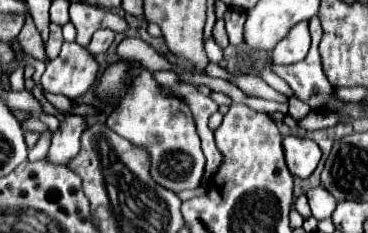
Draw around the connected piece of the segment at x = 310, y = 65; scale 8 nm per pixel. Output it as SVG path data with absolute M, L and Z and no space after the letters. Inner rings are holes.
M318 17L310 19L310 35L312 35L312 47L310 47L306 59L286 65L286 67L278 67L276 63L272 63L270 69L280 79L284 79L292 87L294 95L298 99L302 99L304 103L308 103L312 109L334 111L342 117L342 123L346 123L352 119L342 109L346 103L334 95L334 87L330 85L330 81L326 79L326 75L322 71L320 53L318 53L318 43L322 39L322 27L320 27Z

